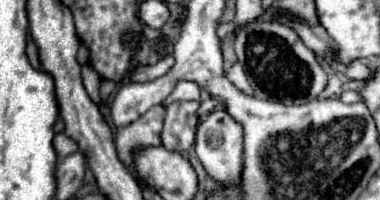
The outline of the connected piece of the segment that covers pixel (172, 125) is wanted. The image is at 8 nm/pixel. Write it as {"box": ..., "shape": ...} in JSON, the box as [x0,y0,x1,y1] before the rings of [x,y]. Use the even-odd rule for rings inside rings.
{"box":[162,101,200,153],"shape":[[[176,101],[168,105],[168,115],[164,119],[162,141],[170,151],[184,153],[194,145],[194,135],[198,127],[196,111],[200,101]]]}

